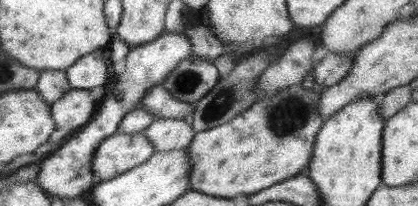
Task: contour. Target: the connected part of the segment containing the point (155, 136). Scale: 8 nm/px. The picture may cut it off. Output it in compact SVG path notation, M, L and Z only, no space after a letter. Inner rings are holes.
M156 119L142 132L156 151L166 152L188 148L196 132L185 120Z

